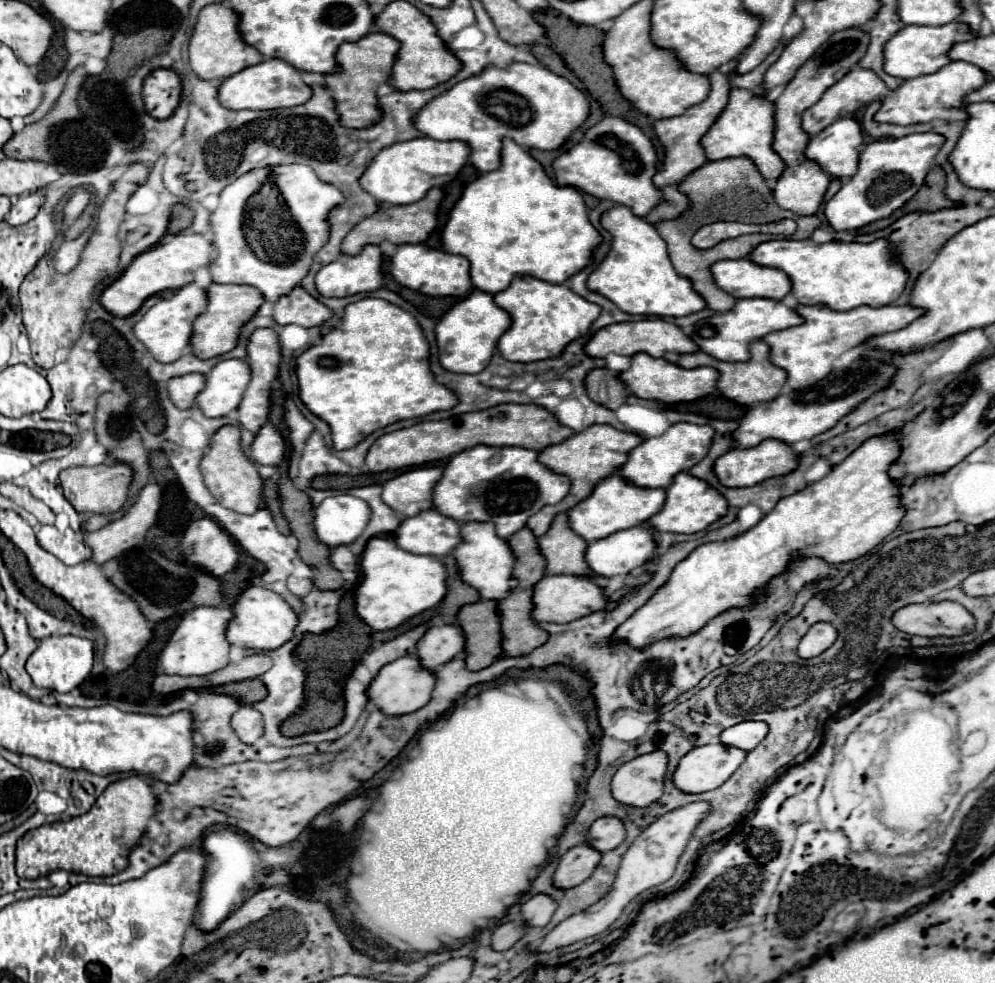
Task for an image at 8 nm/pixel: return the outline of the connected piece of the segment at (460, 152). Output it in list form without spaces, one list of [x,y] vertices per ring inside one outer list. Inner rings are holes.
[[[421,136],[409,142],[399,142],[389,148],[383,148],[373,162],[367,166],[361,176],[361,186],[369,194],[377,198],[379,204],[413,204],[421,200],[433,186],[443,186],[451,182],[461,168],[467,164],[467,144],[461,140],[431,140],[429,136]]]

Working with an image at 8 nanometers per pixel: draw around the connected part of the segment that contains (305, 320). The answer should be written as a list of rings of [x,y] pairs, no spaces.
[[[303,286],[273,304],[273,320],[277,324],[299,324],[303,328],[321,326],[333,316],[333,310],[313,298]]]

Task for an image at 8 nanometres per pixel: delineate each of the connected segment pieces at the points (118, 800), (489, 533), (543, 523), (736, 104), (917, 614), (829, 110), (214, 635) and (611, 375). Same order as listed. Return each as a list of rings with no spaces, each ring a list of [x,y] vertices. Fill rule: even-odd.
[[[129,776],[105,788],[93,808],[77,818],[45,824],[27,832],[17,842],[17,874],[33,866],[47,876],[53,870],[67,870],[85,876],[113,876],[129,864],[131,848],[135,848],[145,834],[149,818],[155,814],[157,798],[147,780]]]
[[[491,522],[463,524],[461,538],[461,544],[453,552],[459,562],[461,580],[477,588],[483,598],[503,600],[511,592],[511,552],[507,552],[507,540],[495,536],[495,524]]]
[[[593,424],[593,426],[585,428],[583,432],[577,432],[571,438],[567,438],[567,440],[563,440],[559,444],[553,444],[553,446],[545,448],[543,452],[539,452],[539,460],[547,468],[551,468],[555,472],[555,464],[559,464],[557,472],[571,478],[571,490],[569,490],[569,494],[561,502],[553,504],[553,506],[545,506],[545,508],[541,508],[539,512],[535,512],[529,518],[527,526],[535,532],[535,536],[543,536],[543,532],[547,532],[547,528],[551,528],[551,520],[555,520],[555,516],[559,512],[567,512],[573,506],[577,506],[579,502],[583,502],[585,498],[589,498],[591,492],[595,490],[595,486],[603,478],[615,474],[627,462],[629,452],[635,446],[639,446],[641,442],[643,442],[643,438],[639,434],[621,432],[621,430],[617,430],[617,428],[609,426],[609,424]]]
[[[733,88],[729,94],[729,104],[701,140],[707,158],[723,160],[733,156],[747,156],[757,164],[763,178],[769,184],[775,184],[775,180],[779,180],[779,172],[783,172],[783,160],[779,160],[779,156],[771,152],[771,116],[775,116],[775,104],[771,104],[767,96]]]
[[[925,602],[899,608],[893,624],[911,636],[955,638],[975,630],[975,616],[957,602]]]
[[[855,66],[851,72],[847,72],[847,76],[843,76],[837,84],[833,84],[819,102],[815,102],[811,108],[805,110],[803,114],[803,128],[807,134],[815,136],[819,134],[823,128],[827,128],[829,124],[833,124],[837,118],[841,118],[843,114],[849,112],[857,112],[861,106],[867,106],[869,102],[875,100],[885,100],[889,94],[889,88],[883,80],[879,80],[879,76],[875,76],[875,72],[867,72],[867,68],[859,68]]]
[[[215,606],[215,608],[193,608],[193,610],[189,610],[159,656],[159,662],[165,670],[165,674],[201,676],[201,674],[211,674],[211,672],[227,666],[231,644],[227,642],[225,632],[227,632],[227,624],[231,620],[233,620],[231,608]]]
[[[609,368],[591,370],[585,382],[589,398],[609,410],[617,410],[627,400],[627,386],[621,380],[621,374],[615,370]]]

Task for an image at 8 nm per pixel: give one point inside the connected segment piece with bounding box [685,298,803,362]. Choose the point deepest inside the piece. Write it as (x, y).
(728, 336)

